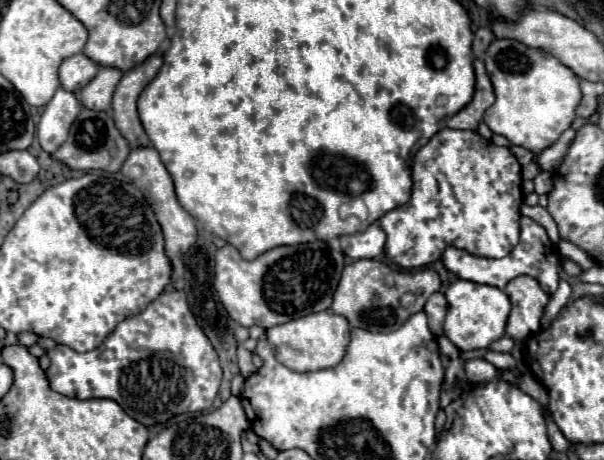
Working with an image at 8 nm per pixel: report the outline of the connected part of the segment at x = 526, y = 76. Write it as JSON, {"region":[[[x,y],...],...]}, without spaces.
{"region":[[[493,40],[483,54],[483,62],[487,68],[487,74],[495,88],[495,104],[487,108],[483,114],[483,122],[495,132],[505,136],[513,146],[523,146],[531,150],[533,154],[543,152],[551,144],[557,142],[557,138],[571,126],[575,118],[575,108],[581,102],[581,88],[579,78],[571,72],[571,68],[563,66],[557,58],[551,54],[545,54],[541,50],[527,48],[525,44],[517,40]]]}

